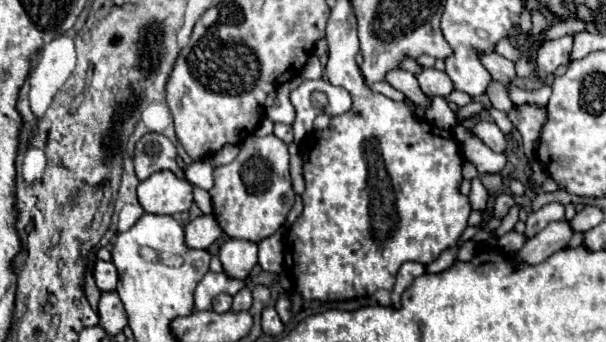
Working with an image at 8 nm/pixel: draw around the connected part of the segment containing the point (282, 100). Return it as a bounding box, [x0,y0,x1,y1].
[266,76,304,124]

